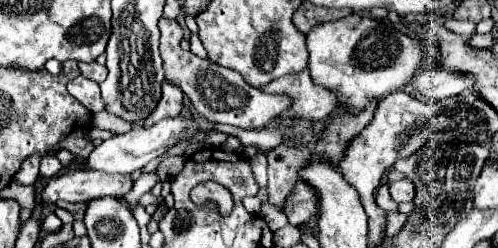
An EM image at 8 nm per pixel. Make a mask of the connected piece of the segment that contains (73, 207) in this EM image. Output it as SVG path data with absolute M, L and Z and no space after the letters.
M65 201L57 202L57 207L65 208L67 212L71 212L75 220L83 220L83 214L85 214L85 206L87 206L87 204L73 204Z

